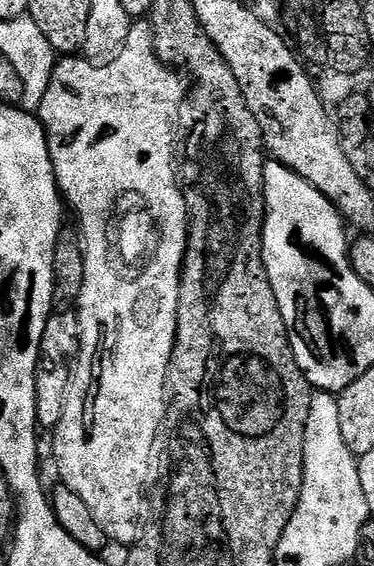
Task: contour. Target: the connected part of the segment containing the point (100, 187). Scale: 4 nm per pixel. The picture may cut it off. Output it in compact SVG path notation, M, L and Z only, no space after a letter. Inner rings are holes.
M135 20L132 21L131 31L125 40L125 44L121 48L121 52L115 55L110 62L106 64L96 64L83 56L63 56L56 61L55 71L49 80L49 92L45 92L45 100L41 100L41 108L37 112L37 117L43 123L43 130L47 134L47 147L49 148L49 156L51 163L55 169L55 183L59 186L59 193L65 199L66 205L71 206L79 213L78 229L81 231L81 243L84 256L84 284L80 290L77 301L77 317L79 320L79 352L75 356L73 369L71 372L71 383L67 389L67 399L65 400L65 412L61 416L58 426L54 427L55 434L55 458L59 461L59 479L58 481L64 486L68 486L73 492L77 492L77 496L81 496L81 500L85 504L85 508L89 508L89 512L93 512L93 520L97 520L97 524L101 524L101 528L107 533L108 539L112 543L120 542L124 548L130 548L139 541L141 537L141 526L139 530L139 513L143 510L143 489L147 486L147 477L151 474L151 453L155 450L155 437L161 434L161 427L164 425L167 416L167 404L169 401L169 391L167 388L167 369L169 368L169 360L173 356L173 348L175 347L175 333L177 332L177 312L179 311L179 275L183 268L183 257L187 251L187 199L184 191L181 189L180 179L177 177L177 158L175 162L175 117L179 114L179 109L183 106L183 82L178 78L176 71L172 67L167 66L155 55L155 37L151 31L150 21Z

